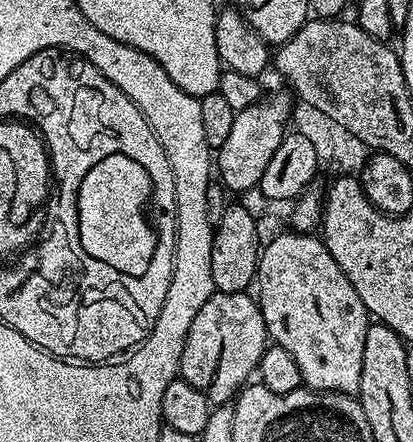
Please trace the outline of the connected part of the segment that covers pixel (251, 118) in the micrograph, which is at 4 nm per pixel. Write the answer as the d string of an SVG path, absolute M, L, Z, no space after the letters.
M264 94L253 105L235 113L229 138L217 149L217 179L228 192L240 193L259 186L277 145L281 145L284 135L288 134L287 118L291 115L292 103L288 99L283 95Z

